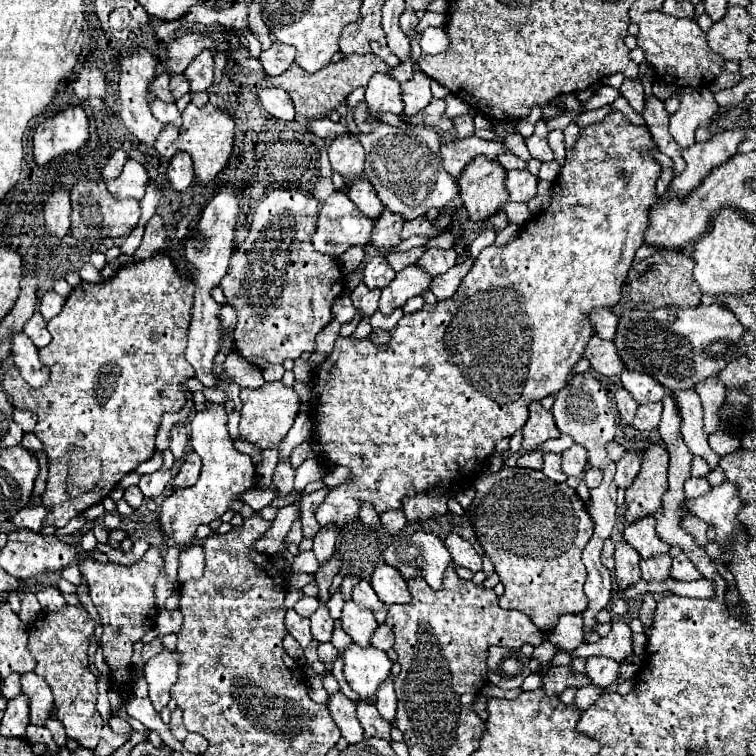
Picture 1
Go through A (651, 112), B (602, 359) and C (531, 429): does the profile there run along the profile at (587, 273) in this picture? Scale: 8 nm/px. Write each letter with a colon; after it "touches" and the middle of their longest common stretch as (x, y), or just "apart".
A: touches (651, 134)
B: touches (585, 345)
C: touches (528, 411)

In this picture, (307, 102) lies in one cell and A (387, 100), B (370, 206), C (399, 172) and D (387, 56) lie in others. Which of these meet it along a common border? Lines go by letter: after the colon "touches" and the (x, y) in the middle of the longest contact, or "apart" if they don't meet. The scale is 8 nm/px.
A: touches (375, 73)
B: apart
C: apart
D: touches (381, 59)

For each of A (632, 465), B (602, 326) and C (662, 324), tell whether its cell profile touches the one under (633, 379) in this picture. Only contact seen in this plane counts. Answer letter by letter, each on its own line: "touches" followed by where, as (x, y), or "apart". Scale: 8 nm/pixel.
A: apart
B: apart
C: touches (650, 377)

